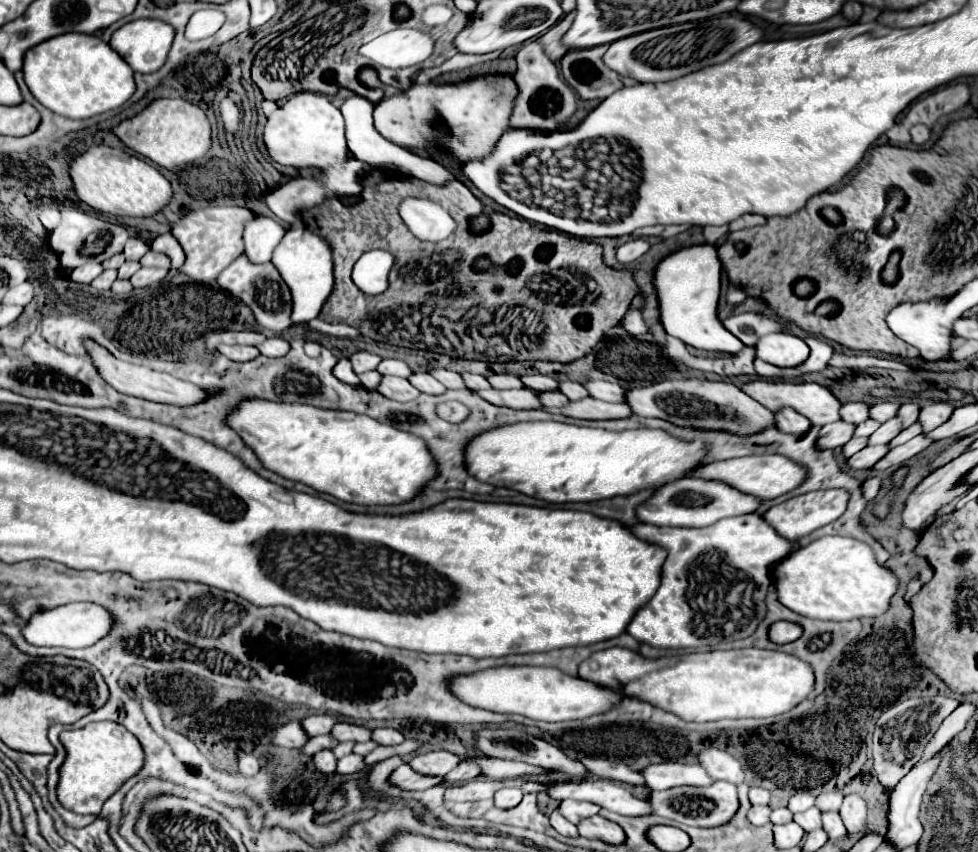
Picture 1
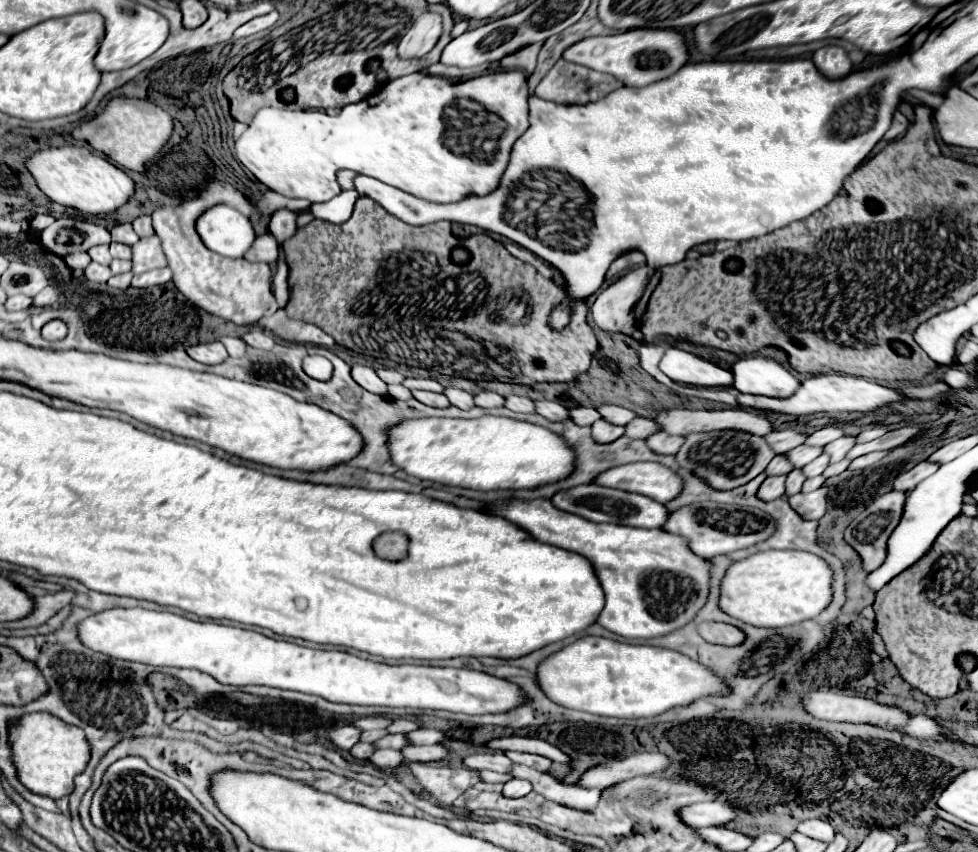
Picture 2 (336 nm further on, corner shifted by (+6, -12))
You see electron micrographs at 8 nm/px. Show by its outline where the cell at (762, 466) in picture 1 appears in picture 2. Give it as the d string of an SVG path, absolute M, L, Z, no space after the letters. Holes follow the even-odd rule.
M660 463L620 465L616 469L608 469L606 473L602 473L594 483L646 495L660 503L668 503L676 499L684 489L684 479L676 475L676 471Z

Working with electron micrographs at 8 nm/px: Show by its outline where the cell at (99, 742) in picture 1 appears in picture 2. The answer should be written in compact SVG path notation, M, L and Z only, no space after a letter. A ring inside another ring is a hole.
M30 713L24 715L10 731L10 743L14 751L14 763L18 769L18 779L36 795L50 799L68 797L74 791L74 777L80 775L90 757L90 745L84 737L84 731L76 725L68 725L58 717L48 713Z

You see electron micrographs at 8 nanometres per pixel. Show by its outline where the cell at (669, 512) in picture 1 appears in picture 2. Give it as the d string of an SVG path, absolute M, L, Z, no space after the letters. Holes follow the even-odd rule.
M580 485L566 493L556 493L552 497L552 503L556 509L580 515L594 523L614 523L614 525L630 525L642 529L662 529L670 515L670 511L662 503L652 501L650 497L620 491L620 489L608 489L602 485Z

